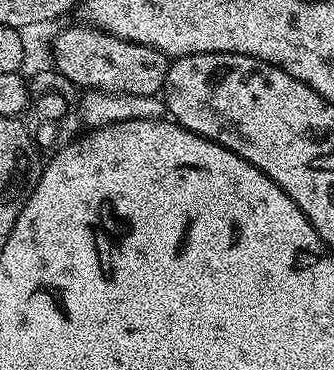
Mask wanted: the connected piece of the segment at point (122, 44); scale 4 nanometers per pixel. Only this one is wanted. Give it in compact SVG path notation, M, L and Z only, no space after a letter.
M81 24L82 26L70 26L57 31L57 37L53 41L53 69L65 76L71 87L82 86L83 91L100 90L108 93L126 93L138 95L159 95L166 84L166 77L170 71L171 59L167 58L156 48L148 48L144 44L129 42L123 38L112 36L108 32L98 29L97 26Z

